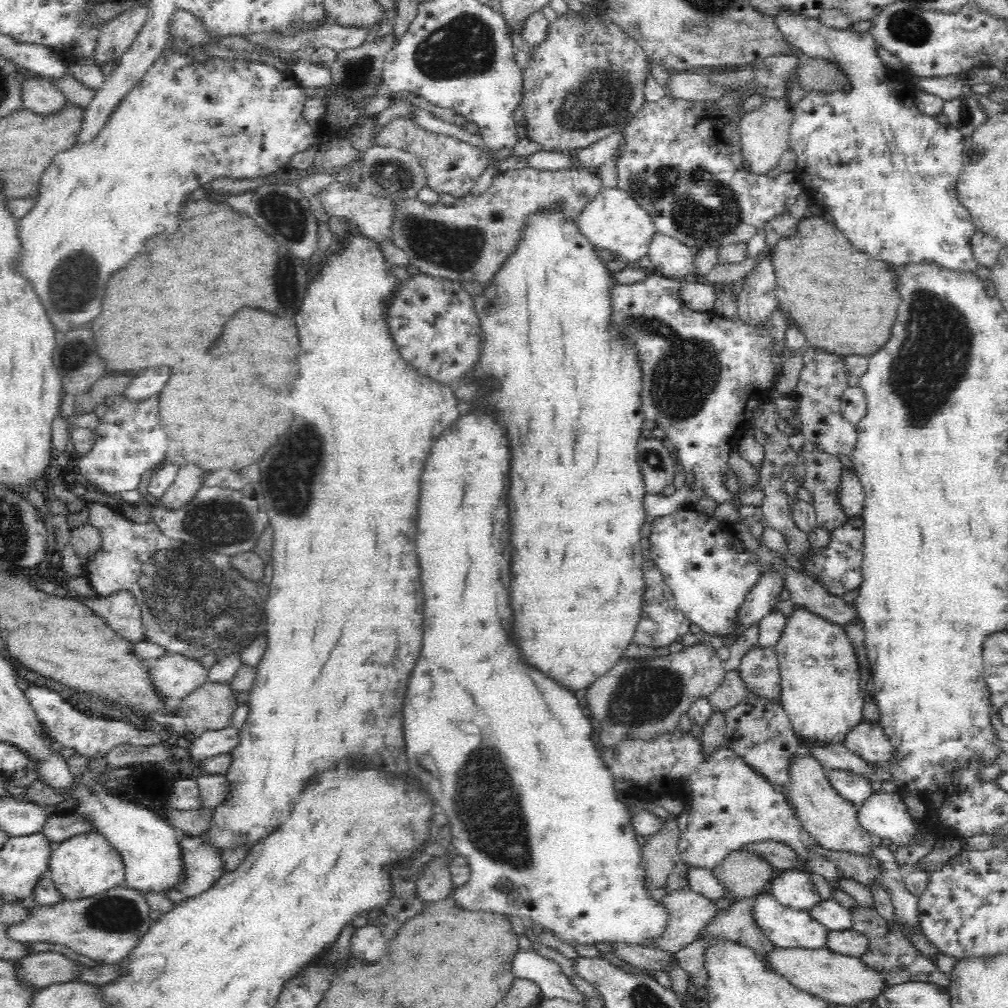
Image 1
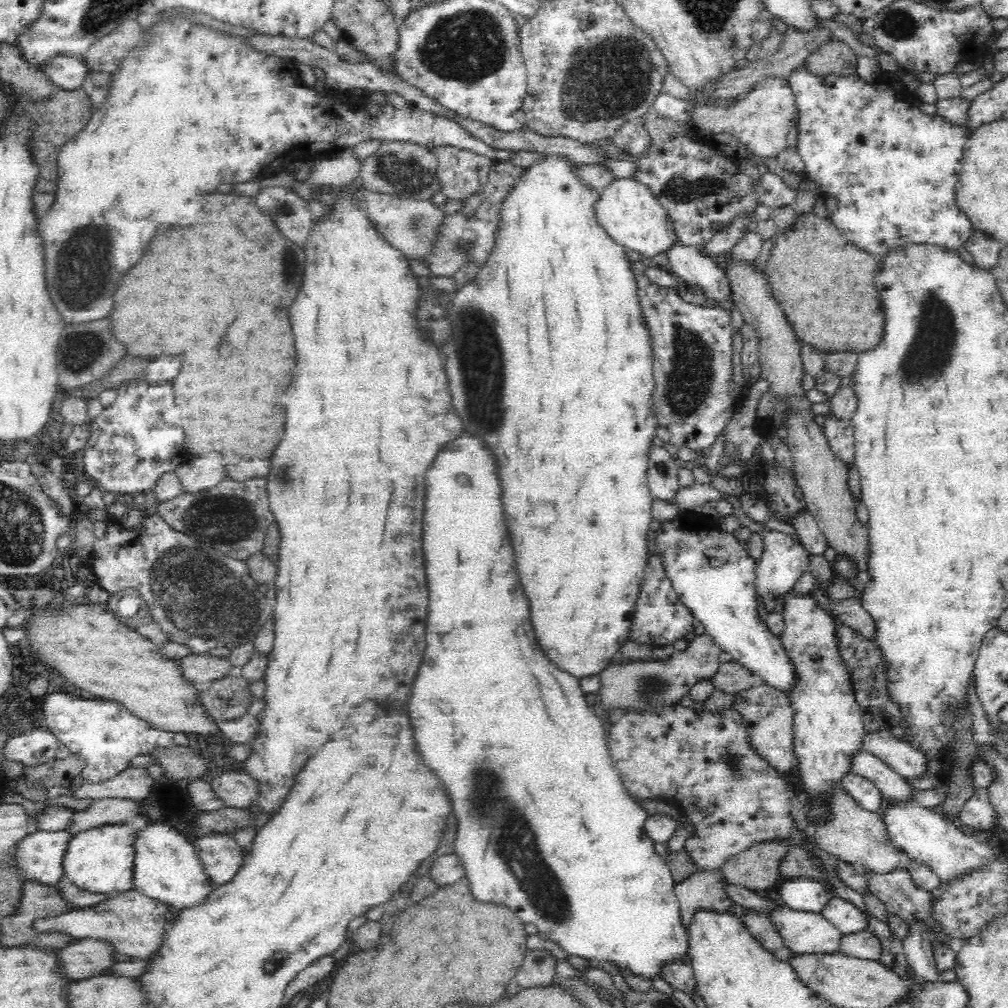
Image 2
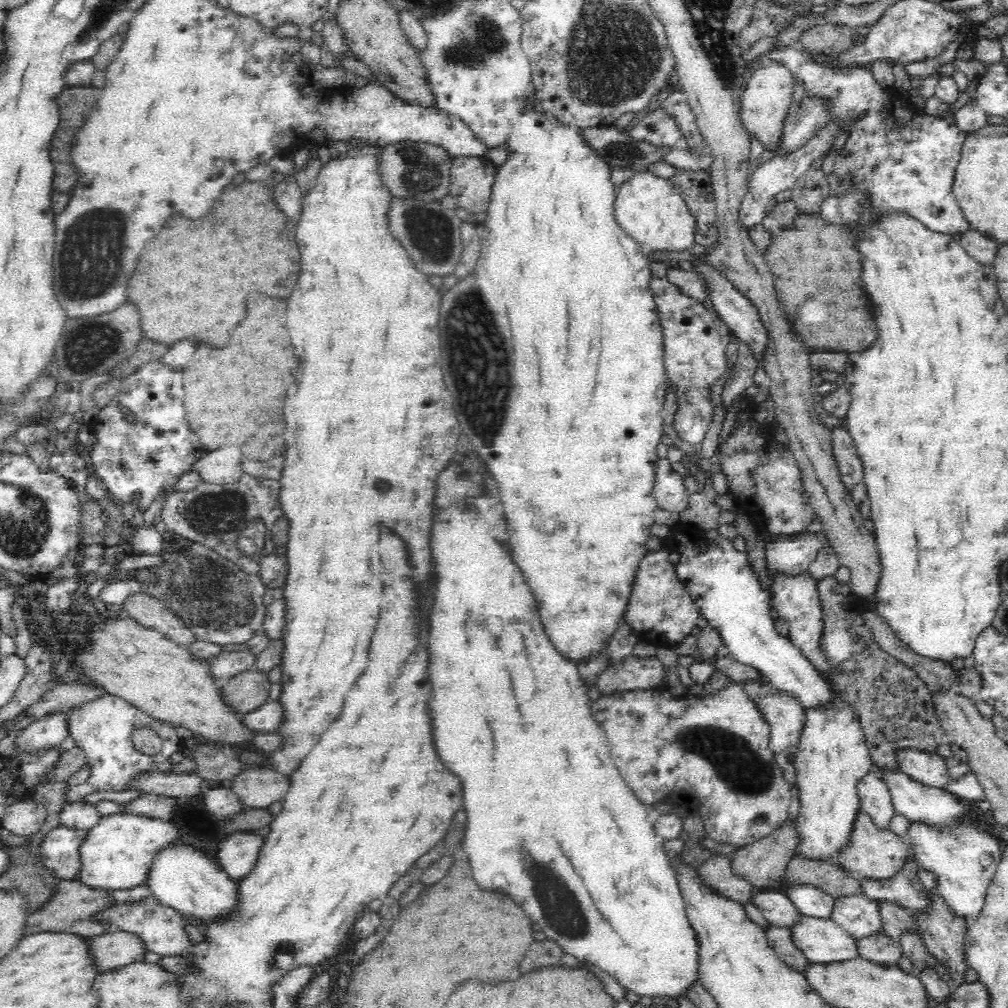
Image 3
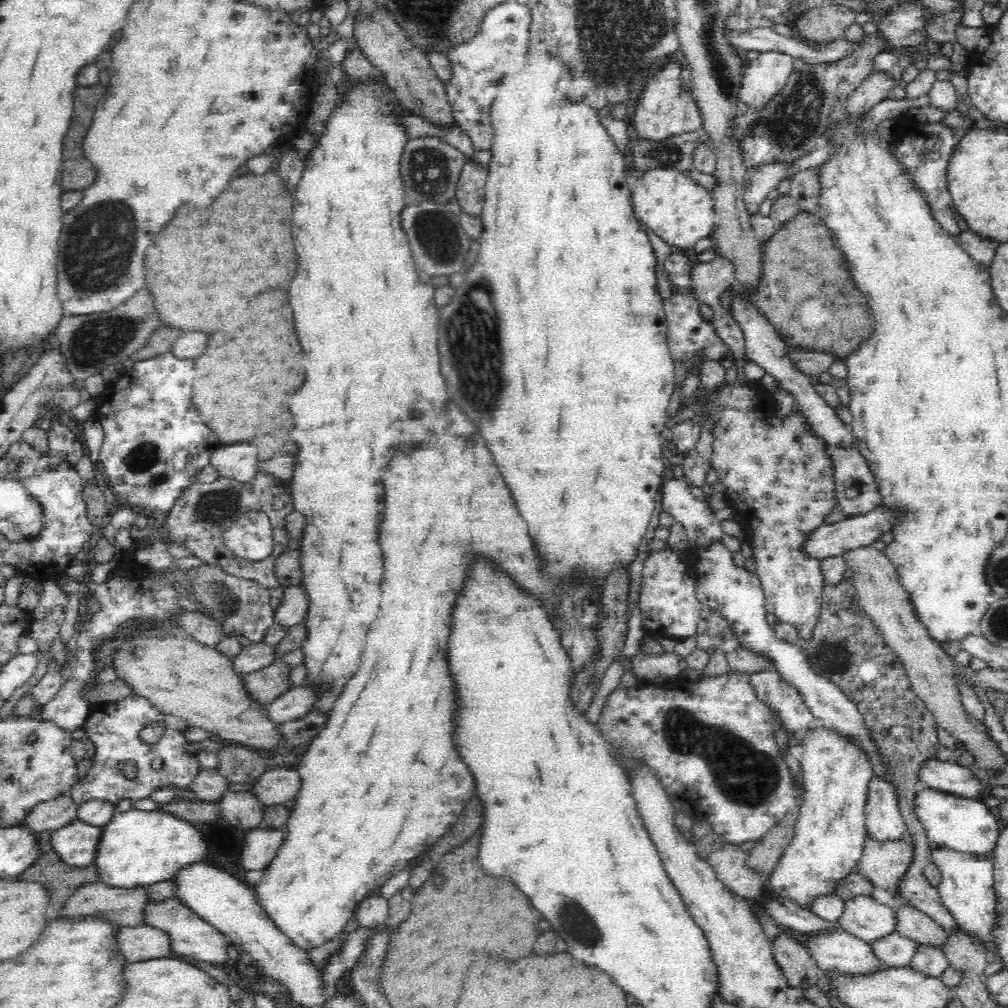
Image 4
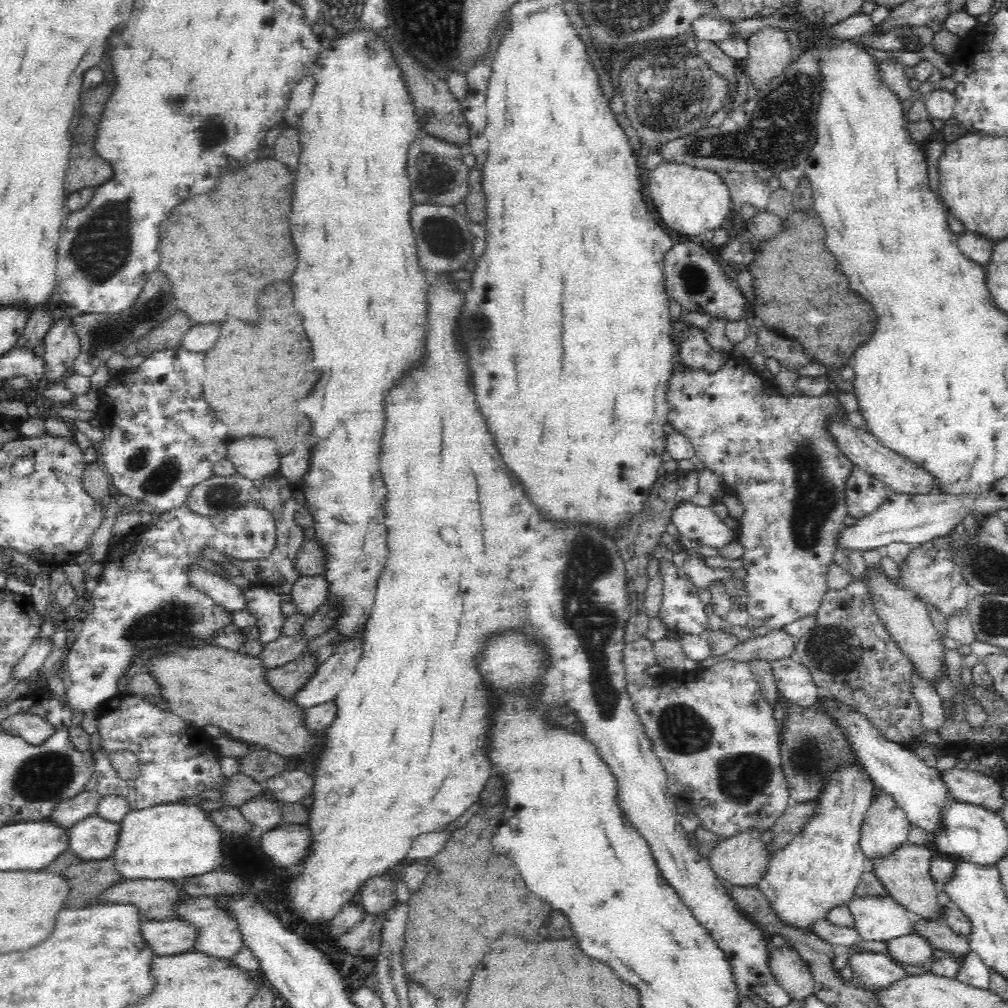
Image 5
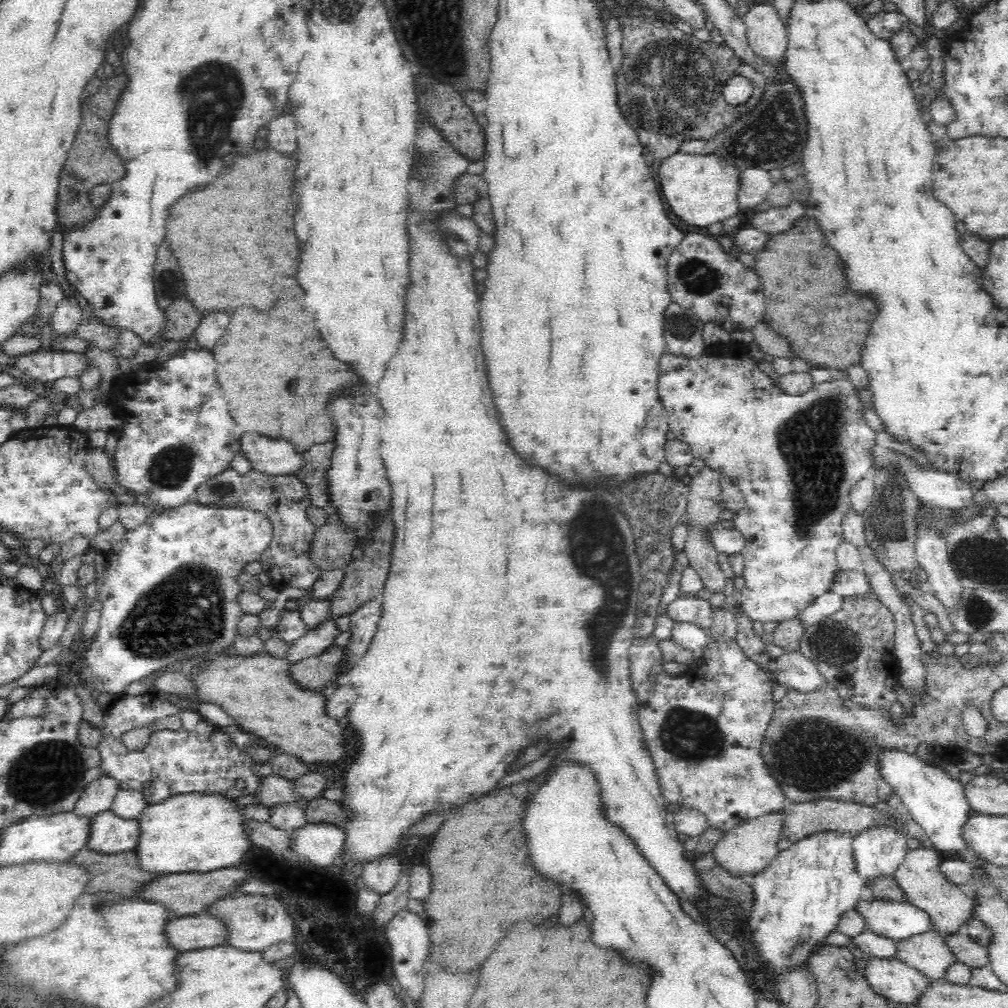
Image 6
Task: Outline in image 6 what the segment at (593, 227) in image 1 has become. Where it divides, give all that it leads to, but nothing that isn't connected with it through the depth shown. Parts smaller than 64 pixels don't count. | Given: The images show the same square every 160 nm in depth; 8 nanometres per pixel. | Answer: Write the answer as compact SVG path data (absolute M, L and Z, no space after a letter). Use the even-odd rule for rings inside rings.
M704 151L701 154L677 152L662 160L657 174L662 185L662 194L670 210L688 225L705 230L714 222L722 223L726 218L741 214L737 195L742 170L714 152Z

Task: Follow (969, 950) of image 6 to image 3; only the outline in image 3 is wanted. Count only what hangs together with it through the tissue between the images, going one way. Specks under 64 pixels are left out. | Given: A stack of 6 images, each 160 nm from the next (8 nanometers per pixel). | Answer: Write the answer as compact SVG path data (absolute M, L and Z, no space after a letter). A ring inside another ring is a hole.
M880 902L878 907L880 907L880 917L882 917L881 932L886 936L899 940L904 934L918 935L918 921L910 911L888 902Z

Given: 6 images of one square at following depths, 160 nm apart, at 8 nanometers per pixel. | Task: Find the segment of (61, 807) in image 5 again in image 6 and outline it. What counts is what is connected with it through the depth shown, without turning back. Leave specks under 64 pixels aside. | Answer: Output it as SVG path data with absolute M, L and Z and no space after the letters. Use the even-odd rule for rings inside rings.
M101 774L82 792L78 802L74 804L74 811L81 816L94 818L99 812L111 808L114 796L120 790L120 784L112 776Z

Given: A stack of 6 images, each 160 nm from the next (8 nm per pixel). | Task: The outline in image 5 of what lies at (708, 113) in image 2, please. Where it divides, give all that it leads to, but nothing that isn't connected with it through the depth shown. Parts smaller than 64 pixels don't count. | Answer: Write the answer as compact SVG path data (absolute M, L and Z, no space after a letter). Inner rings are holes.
M764 25L756 29L745 40L748 44L748 56L746 57L745 74L751 79L751 86L760 89L772 78L780 76L792 61L792 42L786 37L786 30L776 25Z

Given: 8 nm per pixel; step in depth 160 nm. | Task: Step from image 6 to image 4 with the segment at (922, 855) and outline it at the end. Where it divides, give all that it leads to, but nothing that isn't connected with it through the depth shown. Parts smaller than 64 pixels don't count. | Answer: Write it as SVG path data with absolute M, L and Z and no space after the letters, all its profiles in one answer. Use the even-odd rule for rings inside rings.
M866 836L857 872L872 881L876 888L885 890L892 898L898 899L901 896L901 886L898 884L908 872L912 860L912 843L904 840L876 842Z

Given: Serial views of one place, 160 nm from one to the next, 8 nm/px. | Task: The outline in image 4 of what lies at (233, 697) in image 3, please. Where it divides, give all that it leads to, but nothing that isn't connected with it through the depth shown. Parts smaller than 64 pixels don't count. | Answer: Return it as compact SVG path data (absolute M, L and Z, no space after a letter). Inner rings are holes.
M278 660L262 670L244 675L244 683L246 683L246 689L252 695L252 699L268 706L278 696L282 696L290 690L290 686L292 686L290 672L292 672L292 666Z

